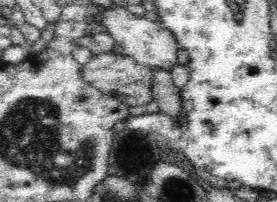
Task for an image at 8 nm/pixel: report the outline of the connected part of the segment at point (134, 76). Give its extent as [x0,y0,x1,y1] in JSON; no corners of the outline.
[82,52,154,105]

